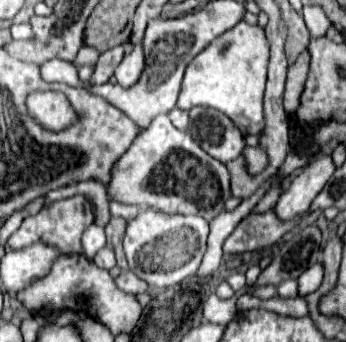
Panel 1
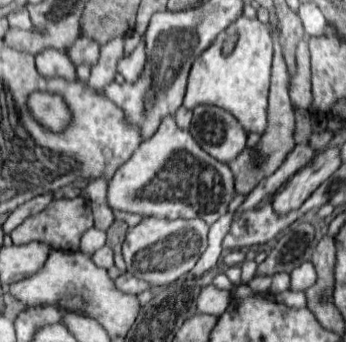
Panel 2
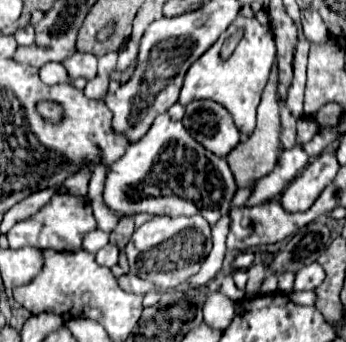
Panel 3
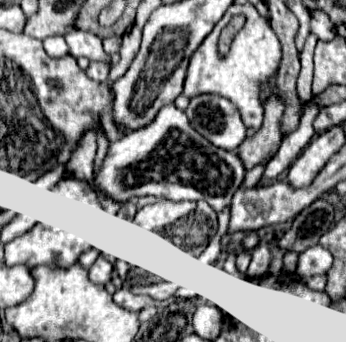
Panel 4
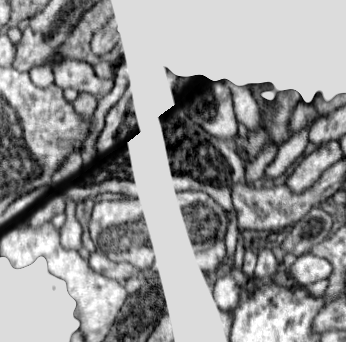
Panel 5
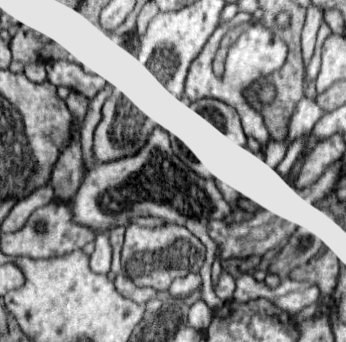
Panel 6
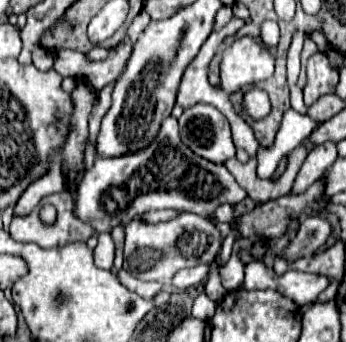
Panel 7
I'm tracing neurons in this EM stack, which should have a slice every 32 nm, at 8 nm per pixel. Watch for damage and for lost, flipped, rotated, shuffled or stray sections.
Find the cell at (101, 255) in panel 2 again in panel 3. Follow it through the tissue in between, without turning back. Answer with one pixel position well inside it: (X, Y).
(109, 258)

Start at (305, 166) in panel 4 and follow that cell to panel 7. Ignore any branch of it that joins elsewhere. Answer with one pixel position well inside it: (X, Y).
(320, 159)

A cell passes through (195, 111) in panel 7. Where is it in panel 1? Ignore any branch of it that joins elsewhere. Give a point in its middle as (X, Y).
(214, 131)

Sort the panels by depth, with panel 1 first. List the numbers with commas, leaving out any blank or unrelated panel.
1, 2, 3, 4, 5, 6, 7

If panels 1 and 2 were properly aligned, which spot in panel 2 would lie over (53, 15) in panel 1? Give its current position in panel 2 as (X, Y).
(50, 3)

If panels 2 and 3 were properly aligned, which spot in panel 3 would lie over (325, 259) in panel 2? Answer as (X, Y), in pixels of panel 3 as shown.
(335, 259)

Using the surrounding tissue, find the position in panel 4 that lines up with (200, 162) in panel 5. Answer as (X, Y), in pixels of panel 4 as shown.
(203, 172)

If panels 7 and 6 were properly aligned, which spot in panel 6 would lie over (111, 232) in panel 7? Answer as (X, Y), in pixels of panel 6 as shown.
(108, 235)

